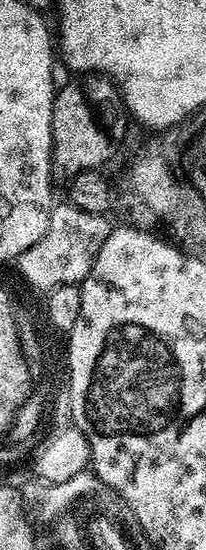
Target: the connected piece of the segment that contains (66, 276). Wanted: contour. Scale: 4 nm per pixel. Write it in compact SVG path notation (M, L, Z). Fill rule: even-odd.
M70 202L56 203L49 214L45 234L41 234L41 238L17 258L20 274L43 294L65 284L82 285L89 270L93 270L97 254L101 254L101 246L105 246L105 238L111 233L113 224L107 219L104 213L81 210Z

